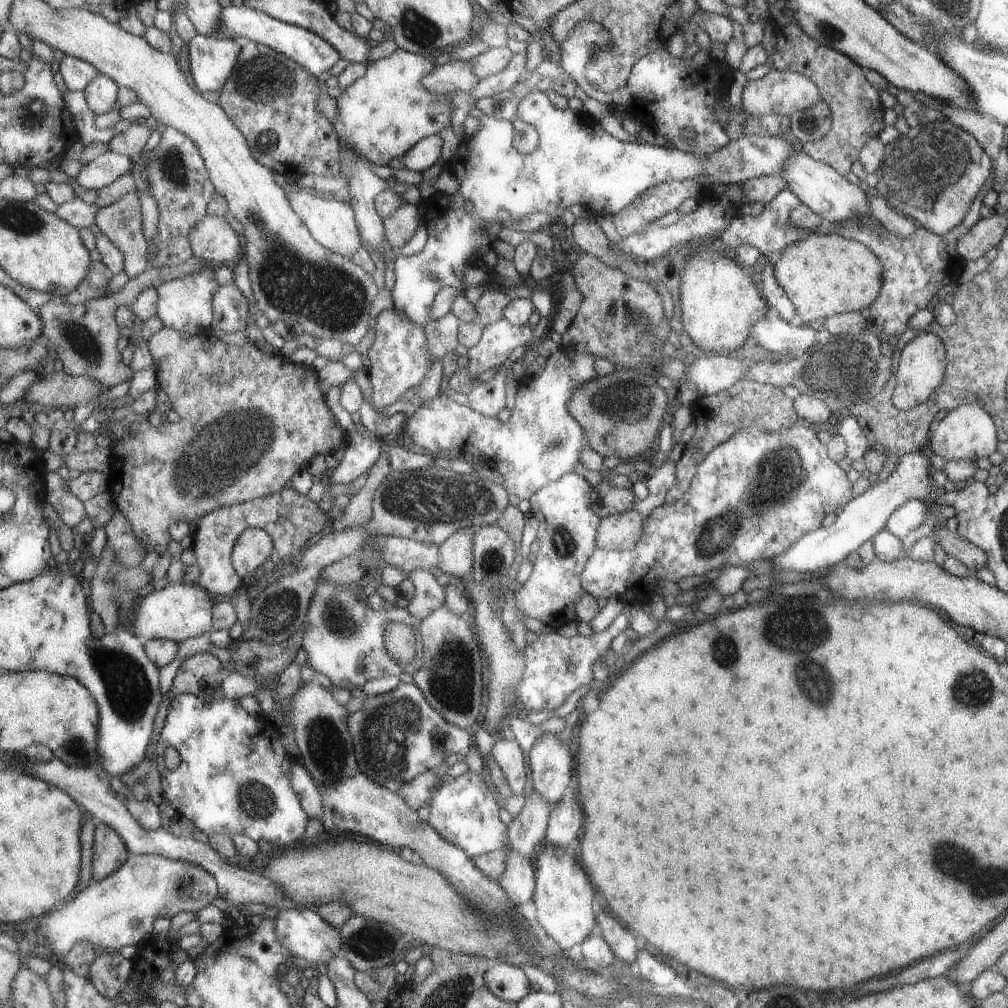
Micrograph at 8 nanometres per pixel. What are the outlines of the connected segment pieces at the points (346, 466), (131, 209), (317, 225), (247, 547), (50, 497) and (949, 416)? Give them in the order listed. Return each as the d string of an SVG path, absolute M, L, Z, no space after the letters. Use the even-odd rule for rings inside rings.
M352 431L347 438L343 459L325 479L325 483L349 484L361 474L369 473L383 454L385 446L373 435Z
M138 187L113 205L101 207L96 217L96 226L100 232L123 252L126 263L124 271L128 275L129 281L137 279L149 269L148 243L145 236L140 191L141 189Z
M295 187L293 192L288 194L288 198L290 199L292 208L303 220L303 223L306 224L311 235L322 246L338 254L349 256L361 249L361 246L363 246L361 231L359 231L354 208L349 200L339 202L339 200L335 200L331 196L317 193L310 187Z
M252 527L237 540L232 553L233 567L243 580L255 579L265 560L274 555L274 540L267 531Z
M56 472L47 473L47 484L46 484L46 502L53 506L60 520L71 529L75 529L81 522L84 522L88 516L85 512L85 506L83 502L76 498L70 491L64 491L64 486L61 479Z
M964 403L950 409L939 422L932 425L926 443L926 451L928 454L939 456L944 462L952 459L975 461L993 453L997 442L991 416L978 405Z

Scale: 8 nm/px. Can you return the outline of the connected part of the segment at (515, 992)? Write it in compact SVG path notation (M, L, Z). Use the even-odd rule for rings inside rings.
M495 966L487 970L487 990L504 1002L517 1003L529 992L529 982L518 967Z

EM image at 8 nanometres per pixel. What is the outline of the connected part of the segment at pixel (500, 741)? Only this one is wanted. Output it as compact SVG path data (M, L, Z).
M500 734L493 737L490 758L501 770L512 795L521 795L525 786L525 764L522 750L513 740L505 740Z

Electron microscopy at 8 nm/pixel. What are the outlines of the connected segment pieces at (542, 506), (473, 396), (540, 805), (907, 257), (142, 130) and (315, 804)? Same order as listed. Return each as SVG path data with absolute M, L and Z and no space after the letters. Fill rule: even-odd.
M572 471L561 476L556 482L551 482L542 487L528 499L531 505L528 514L537 520L537 536L535 539L539 548L537 548L535 555L530 557L531 574L519 590L513 591L513 600L515 600L517 610L526 618L537 619L553 629L564 625L568 619L575 621L574 612L570 610L583 592L579 576L589 556L596 550L594 537L600 519L588 508L591 490L591 486L585 481L585 478Z
M500 370L477 381L476 386L467 394L468 406L478 414L496 417L505 408L505 373L505 370Z
M534 791L525 799L521 812L507 826L509 848L519 857L529 860L536 856L538 845L543 844L550 808Z
M983 186L973 198L964 220L942 236L917 226L911 237L900 238L887 233L875 220L871 223L863 222L862 231L847 229L843 232L847 239L867 246L881 262L882 286L875 300L867 307L867 312L871 316L868 324L875 325L885 336L899 337L906 330L909 318L922 310L941 287L957 282L963 261L954 252L954 247L956 241L983 215L982 197L986 191L986 187Z
M137 120L125 132L116 135L110 141L110 151L139 161L144 156L143 148L147 146L153 131L143 121Z
M295 762L290 767L290 782L293 783L294 790L301 795L302 806L305 808L307 815L312 818L314 816L323 815L323 794L320 792L318 782L309 773L309 770L301 764Z

